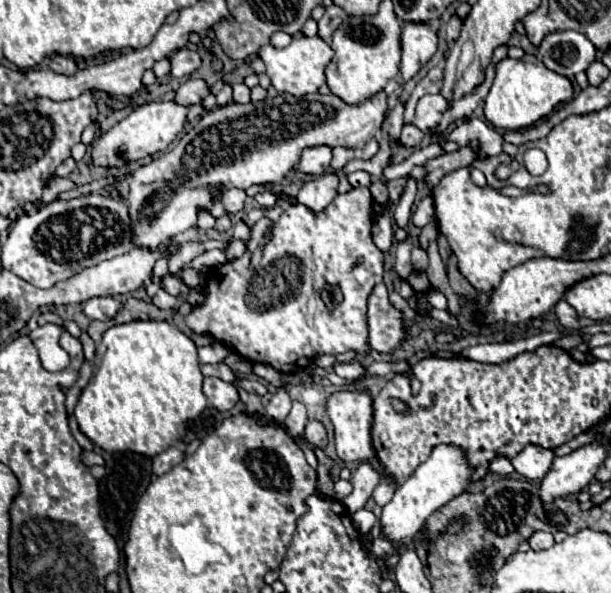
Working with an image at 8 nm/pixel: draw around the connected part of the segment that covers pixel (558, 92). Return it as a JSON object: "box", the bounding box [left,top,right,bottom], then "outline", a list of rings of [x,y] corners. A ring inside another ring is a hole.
{"box":[485,54,573,130],"outline":[[[533,54],[523,58],[503,58],[497,64],[497,76],[485,98],[485,118],[501,130],[521,130],[533,126],[547,116],[557,104],[573,98],[573,84],[569,78],[543,68],[543,62]]]}

